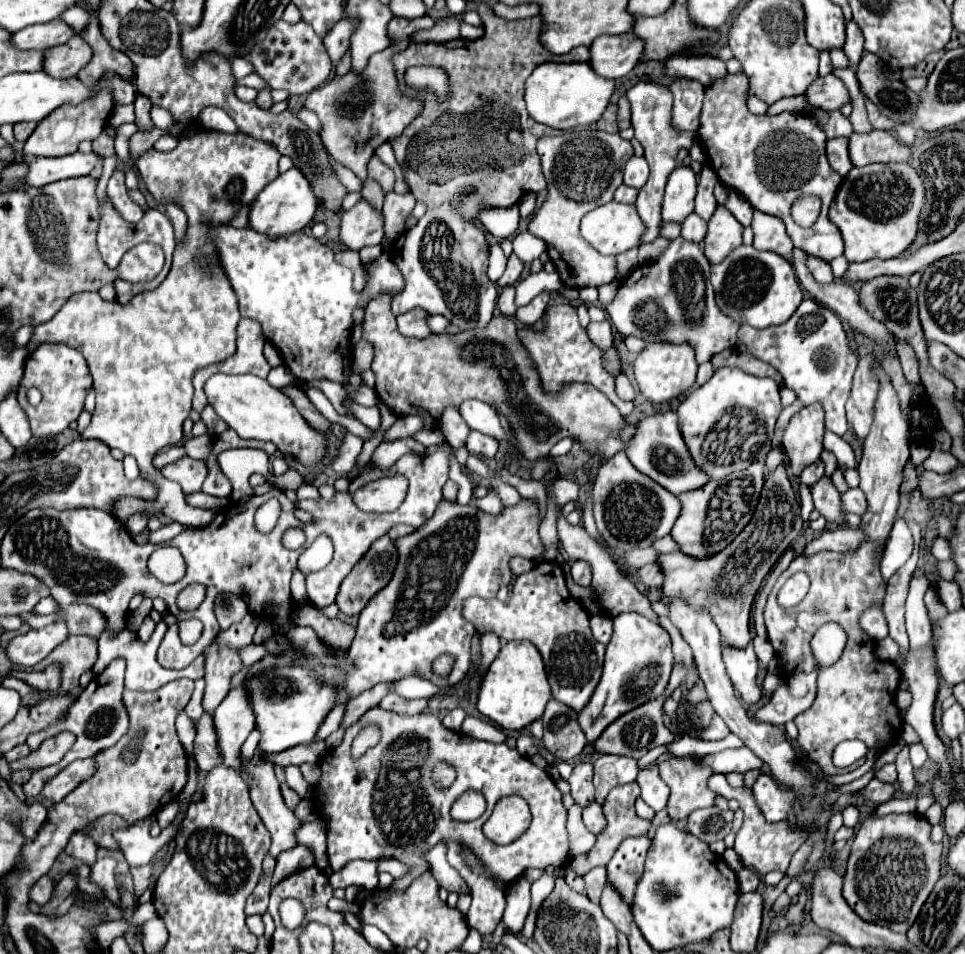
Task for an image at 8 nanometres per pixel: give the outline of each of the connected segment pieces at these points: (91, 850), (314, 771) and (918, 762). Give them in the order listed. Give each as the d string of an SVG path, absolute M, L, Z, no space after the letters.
M74 832L70 836L66 848L64 848L66 854L70 854L70 856L74 856L78 860L84 860L90 866L96 862L96 850L98 850L96 842L84 832Z
M304 763L300 766L300 770L304 776L304 779L310 785L316 785L318 783L321 775L319 763L316 764Z
M918 743L910 745L910 758L914 768L922 768L922 764L928 759L927 752L922 744Z

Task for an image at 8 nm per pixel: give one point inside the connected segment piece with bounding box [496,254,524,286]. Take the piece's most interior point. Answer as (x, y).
(514, 269)

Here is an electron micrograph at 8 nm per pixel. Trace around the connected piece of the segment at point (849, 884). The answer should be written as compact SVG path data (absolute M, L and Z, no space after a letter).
M920 814L866 818L852 842L842 896L866 922L908 932L934 884L942 876L942 844L930 840L930 822Z

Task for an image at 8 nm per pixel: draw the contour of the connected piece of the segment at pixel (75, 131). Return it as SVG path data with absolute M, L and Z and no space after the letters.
M98 94L98 98L90 98L90 102L82 102L82 106L62 106L62 110L54 110L50 118L44 118L32 136L24 144L26 156L44 156L44 158L60 158L74 154L82 140L94 140L94 110L112 110L110 94Z

